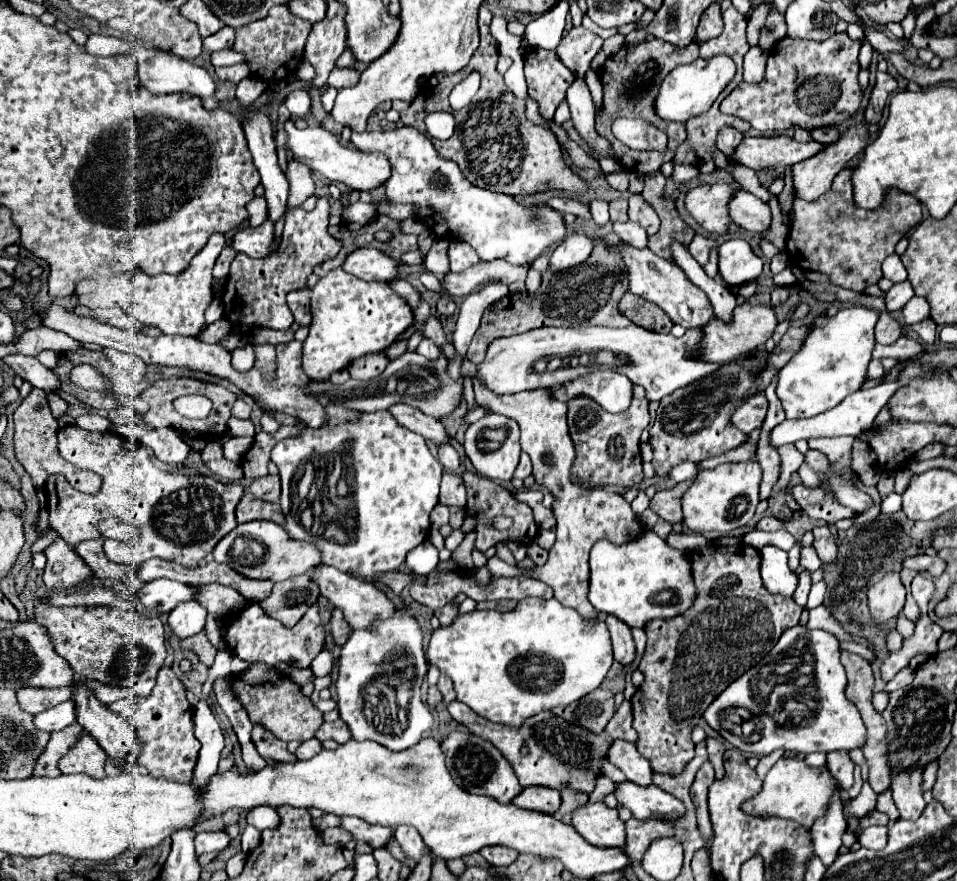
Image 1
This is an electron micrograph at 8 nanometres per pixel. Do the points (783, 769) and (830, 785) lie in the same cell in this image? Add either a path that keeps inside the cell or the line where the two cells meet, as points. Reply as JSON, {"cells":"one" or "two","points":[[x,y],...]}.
{"cells":"one","points":[[804,787]]}

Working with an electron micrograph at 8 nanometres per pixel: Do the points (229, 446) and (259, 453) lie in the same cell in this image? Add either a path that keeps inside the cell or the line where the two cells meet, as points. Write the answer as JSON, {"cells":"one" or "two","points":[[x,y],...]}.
{"cells":"two","points":[[240,462],[241,459],[244,457],[244,454],[252,447],[253,437]]}

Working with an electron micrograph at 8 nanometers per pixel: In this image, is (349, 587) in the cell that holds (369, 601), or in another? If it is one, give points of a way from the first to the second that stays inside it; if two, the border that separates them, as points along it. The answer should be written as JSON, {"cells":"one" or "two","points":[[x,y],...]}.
{"cells":"one","points":[[357,601]]}

